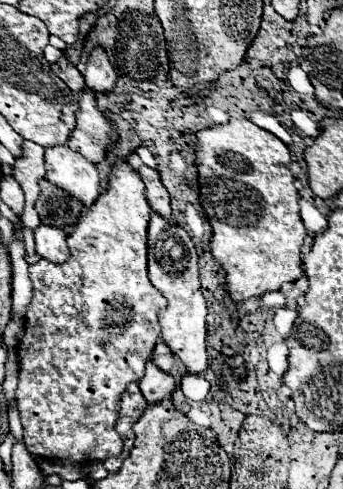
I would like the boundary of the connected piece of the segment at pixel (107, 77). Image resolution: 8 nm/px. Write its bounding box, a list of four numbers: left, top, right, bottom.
[83,47,115,93]

